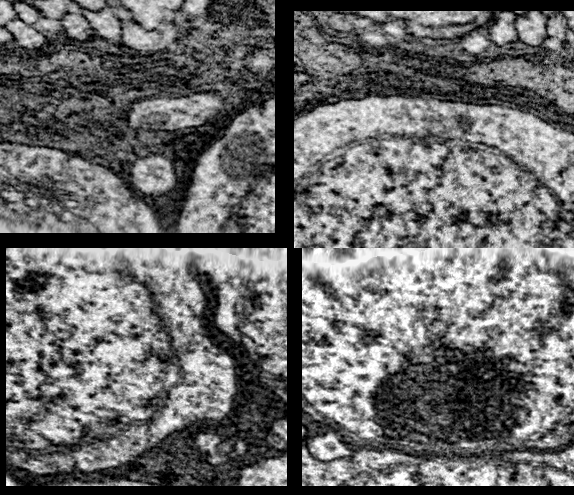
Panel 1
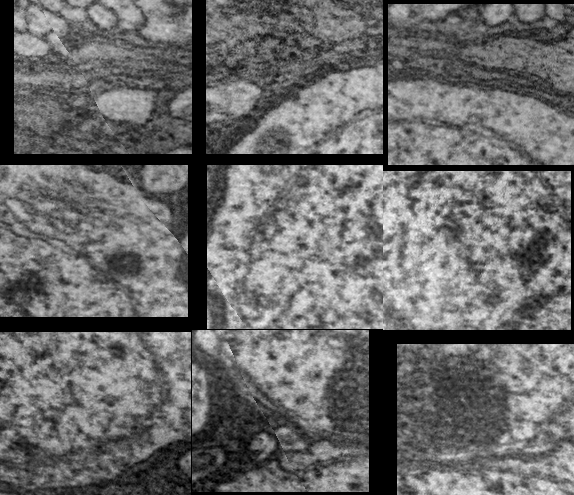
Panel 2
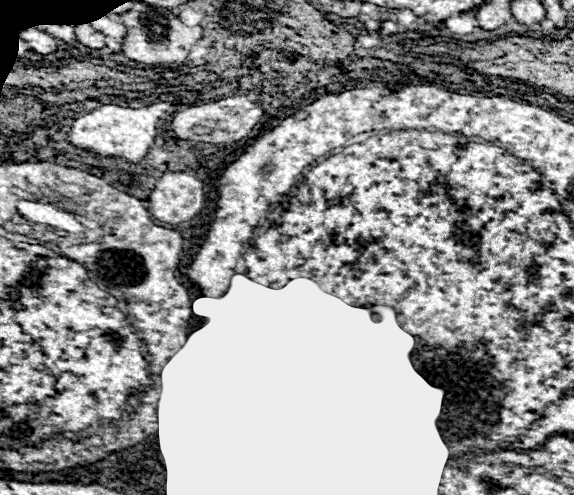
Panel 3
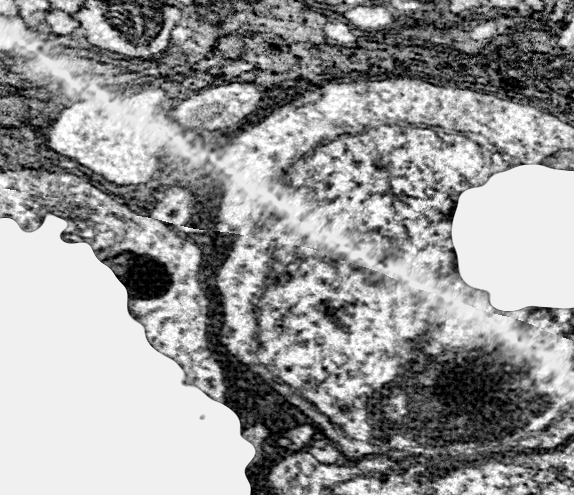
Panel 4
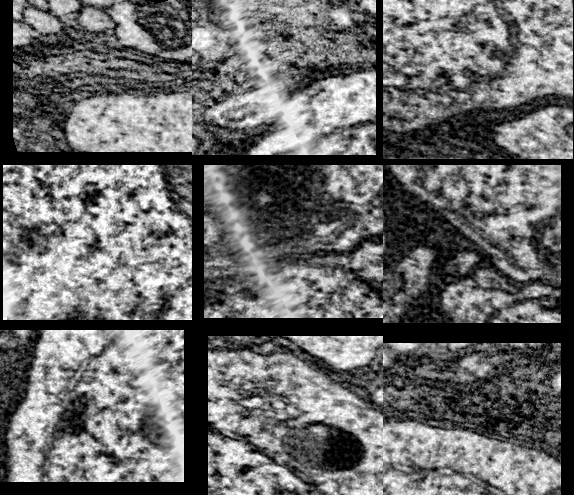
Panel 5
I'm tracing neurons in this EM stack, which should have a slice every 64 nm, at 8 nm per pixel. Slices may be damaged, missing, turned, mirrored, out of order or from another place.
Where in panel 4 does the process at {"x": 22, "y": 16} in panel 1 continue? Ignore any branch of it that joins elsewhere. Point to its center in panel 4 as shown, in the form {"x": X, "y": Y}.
{"x": 5, "y": 3}

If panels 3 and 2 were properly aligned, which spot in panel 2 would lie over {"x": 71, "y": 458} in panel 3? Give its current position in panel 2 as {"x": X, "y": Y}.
{"x": 77, "y": 470}

